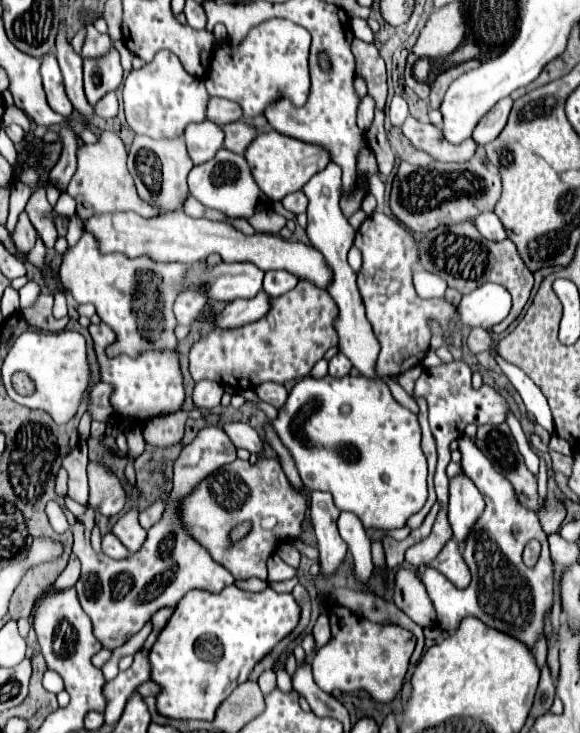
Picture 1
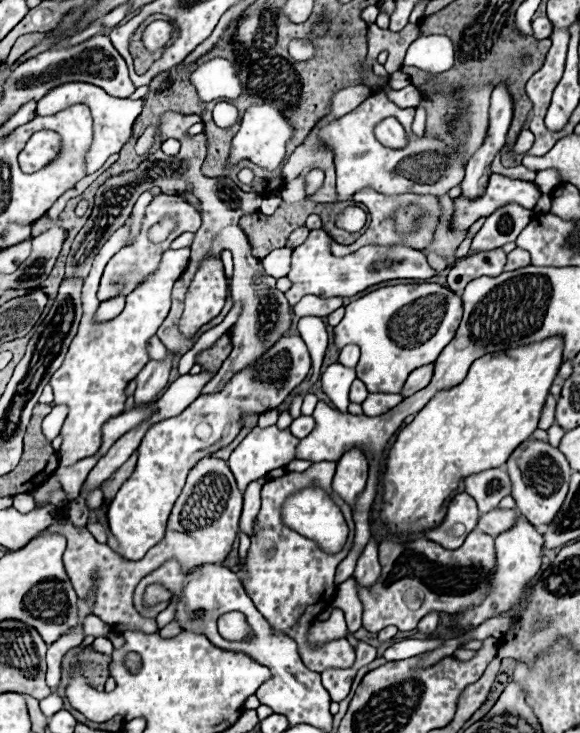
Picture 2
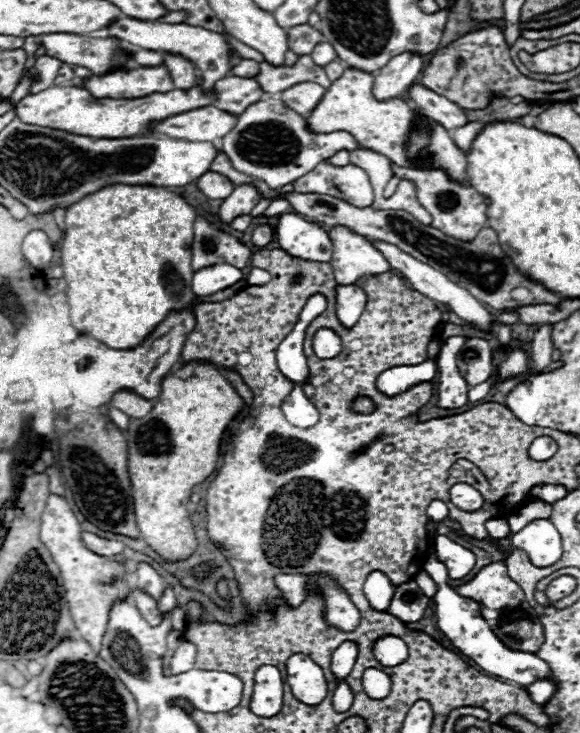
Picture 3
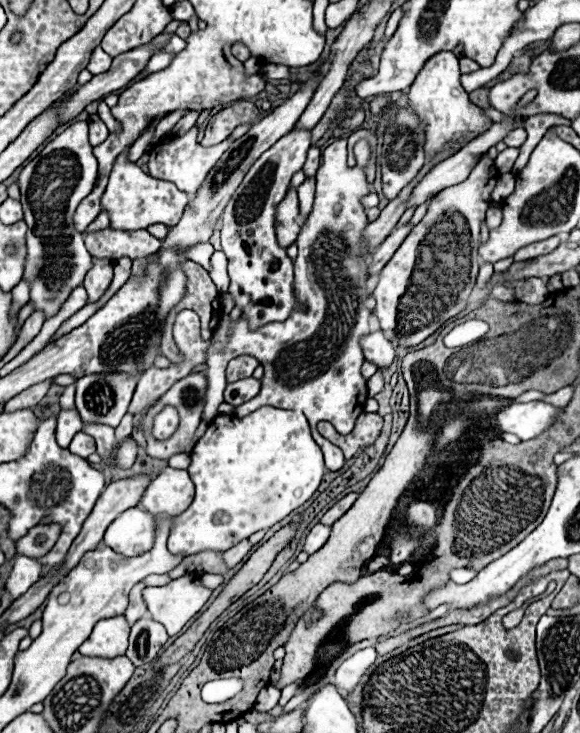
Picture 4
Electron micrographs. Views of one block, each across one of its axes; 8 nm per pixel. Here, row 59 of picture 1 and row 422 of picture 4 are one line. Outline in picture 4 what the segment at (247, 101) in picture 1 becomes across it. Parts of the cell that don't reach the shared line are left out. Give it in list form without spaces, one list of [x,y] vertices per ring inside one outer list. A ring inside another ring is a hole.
[[[264,406],[244,418],[216,416],[190,458],[188,474],[196,484],[196,496],[182,514],[174,516],[168,536],[170,554],[180,556],[206,550],[226,552],[254,532],[272,528],[318,490],[326,472],[306,416],[274,406]]]

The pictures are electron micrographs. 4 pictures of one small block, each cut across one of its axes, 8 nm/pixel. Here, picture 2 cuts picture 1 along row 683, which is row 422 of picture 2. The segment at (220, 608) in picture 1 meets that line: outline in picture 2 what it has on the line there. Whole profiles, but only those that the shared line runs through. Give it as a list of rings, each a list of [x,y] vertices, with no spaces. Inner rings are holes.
[[[282,336],[256,362],[252,362],[244,370],[236,372],[234,378],[220,392],[202,394],[182,414],[178,414],[174,418],[164,418],[164,420],[160,420],[160,422],[156,422],[156,424],[152,424],[148,428],[148,432],[142,438],[142,444],[138,448],[138,464],[136,464],[136,470],[132,472],[132,478],[128,478],[122,484],[122,488],[116,494],[116,498],[108,506],[108,524],[110,524],[110,530],[118,538],[120,552],[128,560],[140,560],[152,546],[156,546],[164,538],[170,510],[172,510],[176,498],[180,496],[180,492],[184,488],[188,472],[204,456],[210,456],[210,454],[218,452],[220,448],[228,446],[238,436],[238,432],[242,430],[242,422],[244,422],[246,416],[250,416],[250,414],[262,414],[262,412],[272,410],[278,404],[282,404],[284,398],[296,386],[300,386],[300,382],[308,376],[308,370],[310,370],[310,354],[308,354],[308,348],[304,344],[304,340],[300,336]]]

